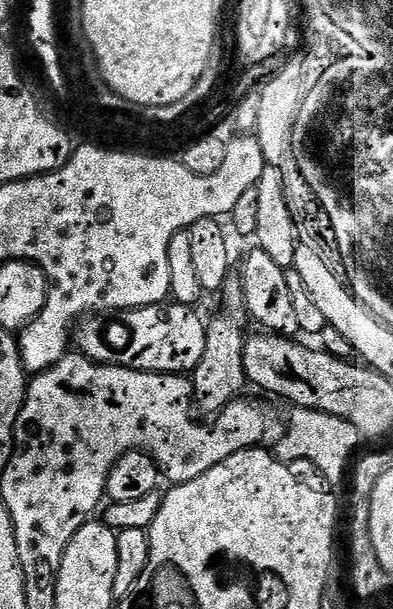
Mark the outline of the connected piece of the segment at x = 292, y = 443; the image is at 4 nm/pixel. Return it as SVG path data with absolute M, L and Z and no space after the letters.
M296 408L288 420L288 429L284 437L274 447L275 455L285 462L292 460L309 460L332 484L340 484L344 480L344 471L349 471L352 451L362 443L362 437L350 422L337 416L315 412L309 408Z

